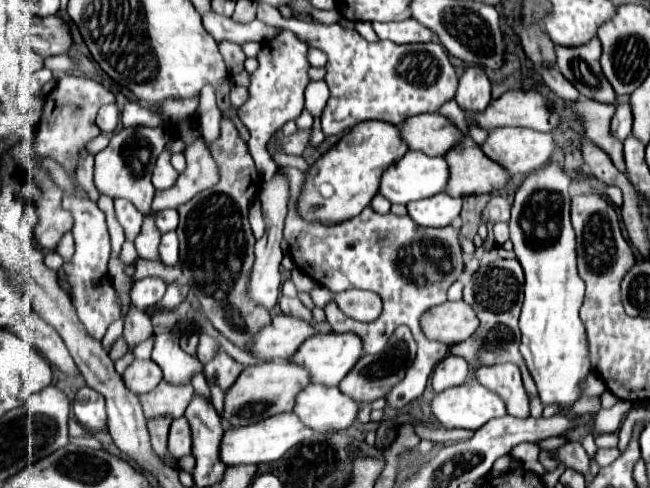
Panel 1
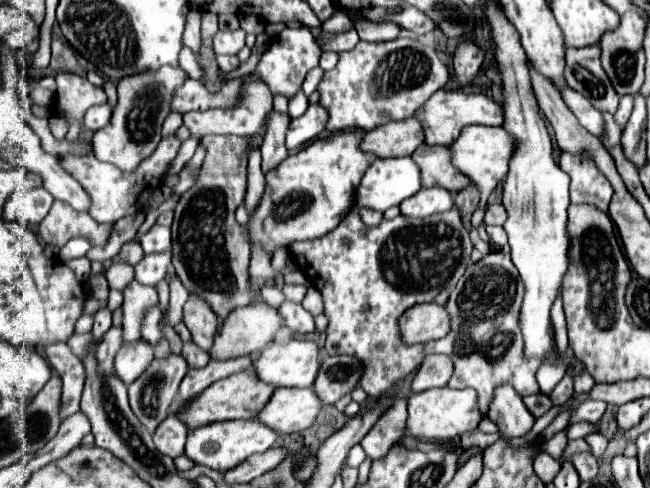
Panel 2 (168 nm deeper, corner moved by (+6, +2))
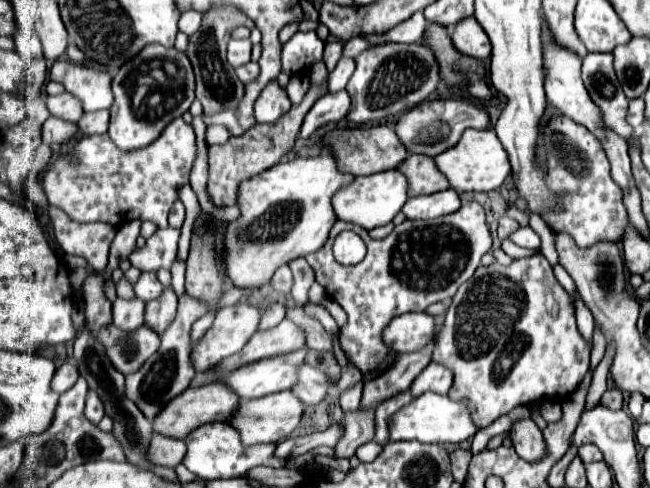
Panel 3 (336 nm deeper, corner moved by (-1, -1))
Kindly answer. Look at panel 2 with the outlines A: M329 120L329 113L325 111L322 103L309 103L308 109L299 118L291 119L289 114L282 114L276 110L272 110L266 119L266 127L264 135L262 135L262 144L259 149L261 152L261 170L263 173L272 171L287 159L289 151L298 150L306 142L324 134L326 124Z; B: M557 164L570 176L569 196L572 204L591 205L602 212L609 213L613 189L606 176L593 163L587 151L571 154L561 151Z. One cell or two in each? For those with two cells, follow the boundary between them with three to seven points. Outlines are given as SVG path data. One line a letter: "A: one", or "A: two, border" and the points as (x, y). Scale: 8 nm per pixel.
A: two, border (291, 119), (284, 136), (284, 145), (288, 151)
B: one

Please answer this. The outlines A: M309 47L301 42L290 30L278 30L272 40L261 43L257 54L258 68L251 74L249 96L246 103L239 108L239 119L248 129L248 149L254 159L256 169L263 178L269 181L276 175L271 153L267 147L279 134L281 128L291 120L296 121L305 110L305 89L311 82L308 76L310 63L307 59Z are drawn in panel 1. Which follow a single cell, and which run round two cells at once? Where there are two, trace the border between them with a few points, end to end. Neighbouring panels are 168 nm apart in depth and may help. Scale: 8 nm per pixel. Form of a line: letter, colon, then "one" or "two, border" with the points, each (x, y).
A: one

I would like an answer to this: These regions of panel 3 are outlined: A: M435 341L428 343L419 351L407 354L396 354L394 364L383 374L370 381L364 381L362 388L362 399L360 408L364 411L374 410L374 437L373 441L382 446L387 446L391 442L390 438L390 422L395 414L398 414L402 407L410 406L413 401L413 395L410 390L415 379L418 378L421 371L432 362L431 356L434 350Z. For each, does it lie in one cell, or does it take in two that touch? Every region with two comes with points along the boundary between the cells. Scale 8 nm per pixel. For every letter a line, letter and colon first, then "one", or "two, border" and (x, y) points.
A: two, border (409, 392), (397, 393), (373, 409)

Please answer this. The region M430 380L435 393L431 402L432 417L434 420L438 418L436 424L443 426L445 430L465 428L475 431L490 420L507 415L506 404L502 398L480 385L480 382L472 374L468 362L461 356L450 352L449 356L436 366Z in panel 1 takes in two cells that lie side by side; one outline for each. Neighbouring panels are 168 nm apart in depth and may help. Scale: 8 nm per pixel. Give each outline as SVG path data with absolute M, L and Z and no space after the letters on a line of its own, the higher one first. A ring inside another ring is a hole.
M450 352L449 356L436 366L431 375L431 387L434 393L440 393L447 390L447 388L461 386L471 374L472 369L465 358L456 356Z
M473 374L469 375L467 381L461 386L454 386L443 392L435 393L431 403L432 417L434 420L438 418L436 424L443 426L445 430L465 428L466 430L475 431L490 420L507 415L506 404L502 401L502 398L499 398L498 394L491 392L486 387L481 386Z

